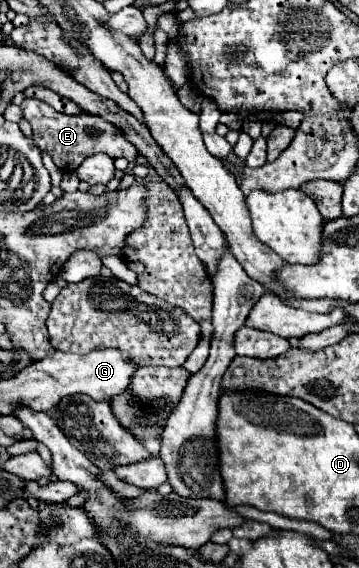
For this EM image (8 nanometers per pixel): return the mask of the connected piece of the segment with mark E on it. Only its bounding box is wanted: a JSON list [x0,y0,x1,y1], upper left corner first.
[20,100,138,170]

